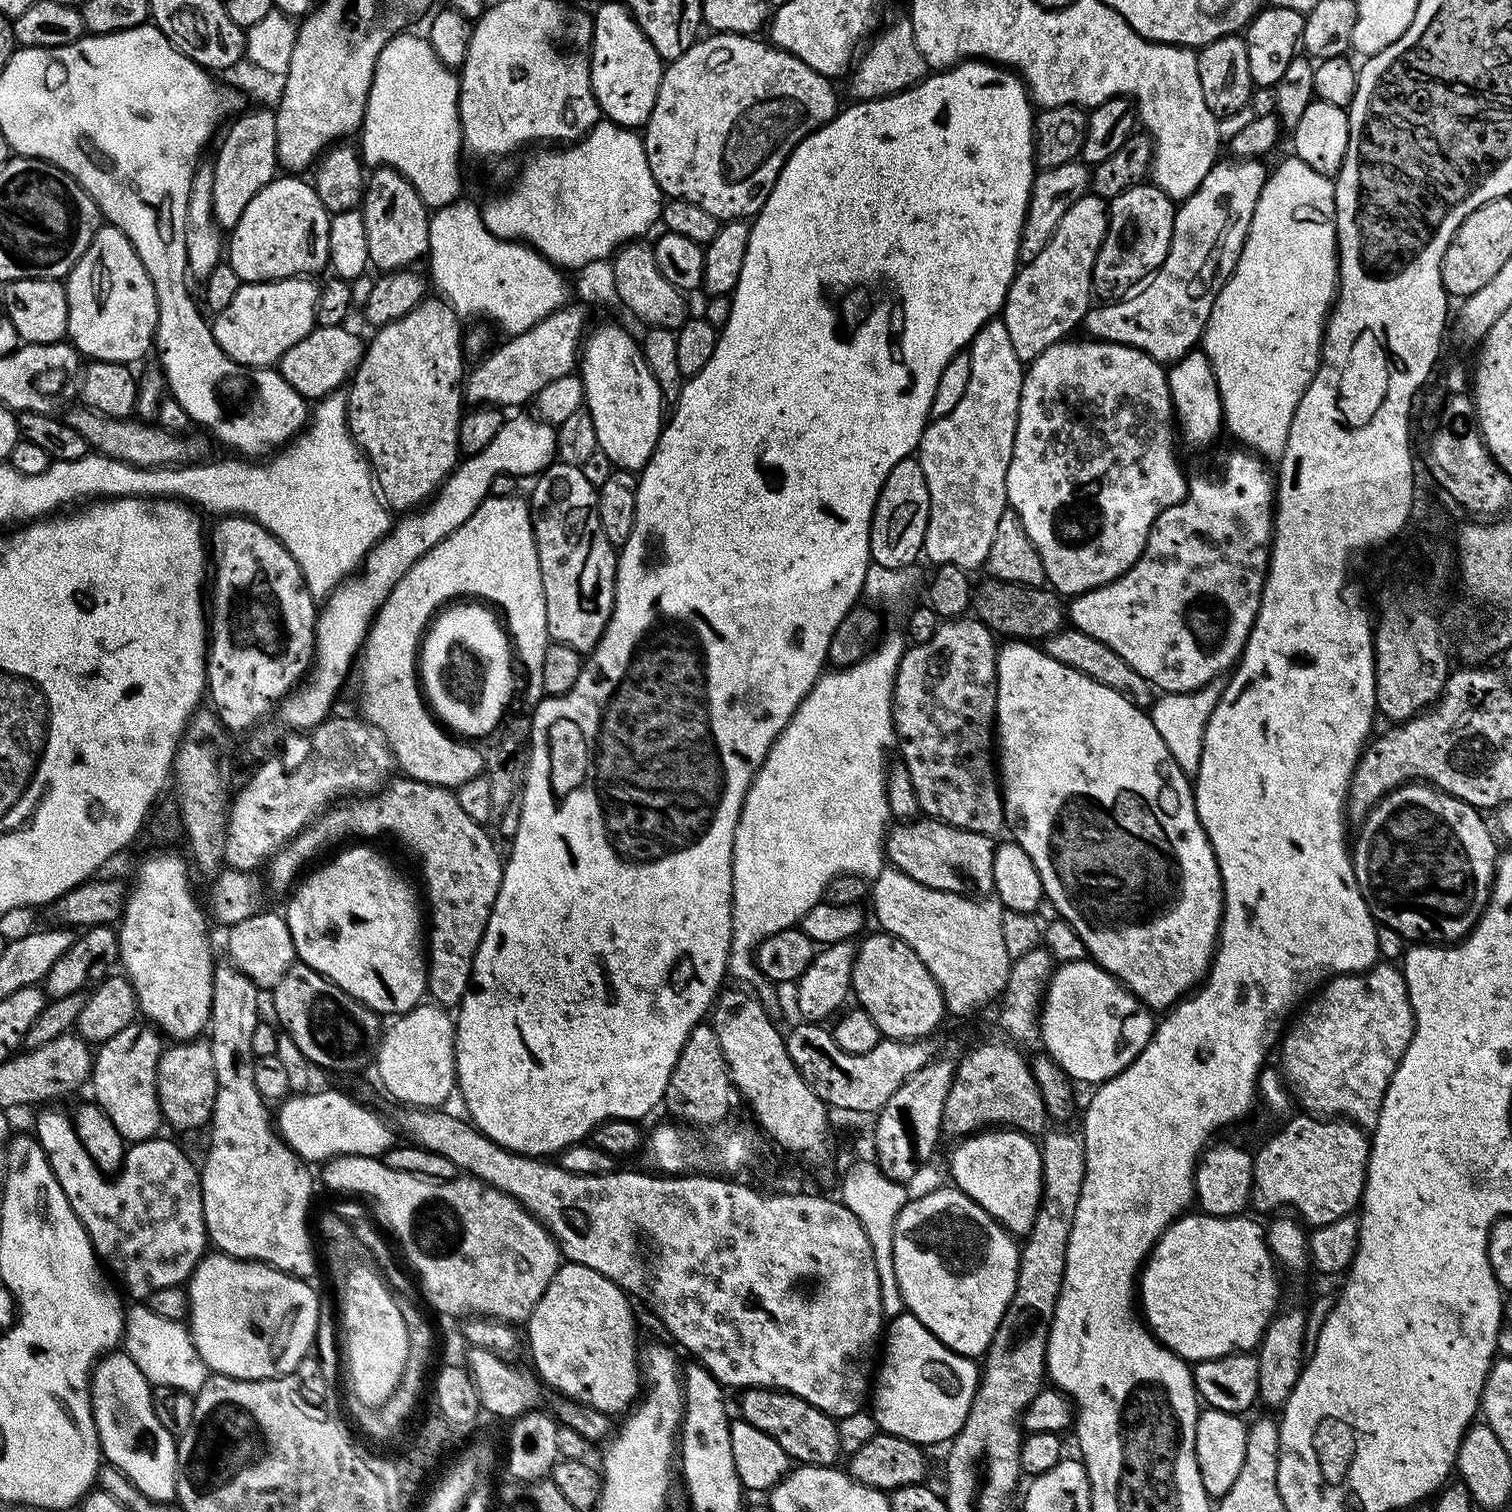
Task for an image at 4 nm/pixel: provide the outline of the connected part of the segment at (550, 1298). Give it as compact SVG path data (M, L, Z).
M561 1263L554 1278L550 1278L550 1286L546 1286L546 1294L542 1294L538 1306L534 1306L534 1314L526 1321L526 1348L532 1351L531 1367L535 1375L547 1387L549 1384L560 1392L556 1394L561 1397L577 1400L599 1412L627 1413L642 1392L642 1360L638 1348L636 1352L636 1316L628 1300L631 1300L629 1293L610 1278L598 1274L598 1270L581 1264Z

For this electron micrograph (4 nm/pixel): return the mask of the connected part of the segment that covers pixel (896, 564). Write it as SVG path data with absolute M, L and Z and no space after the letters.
M916 458L898 462L886 478L874 506L870 526L870 560L878 568L904 570L921 555L930 518L930 493L922 466Z

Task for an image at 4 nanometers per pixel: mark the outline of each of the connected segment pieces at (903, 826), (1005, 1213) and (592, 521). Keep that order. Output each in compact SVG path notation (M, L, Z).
M916 818L911 822L894 824L887 829L884 841L886 860L891 867L934 890L977 898L993 893L993 854L996 845L993 837L955 828L935 818Z
M985 1130L963 1137L957 1144L960 1145L952 1152L951 1183L978 1206L982 1206L982 1210L993 1216L1013 1237L1027 1236L1030 1226L1034 1226L1034 1214L1038 1214L1042 1195L1040 1144L1028 1133L1015 1130Z
M553 462L535 477L534 483L536 485L532 488L530 515L538 550L538 566L542 574L542 590L546 598L548 635L557 643L566 644L582 654L587 654L600 641L600 636L612 616L618 552L612 547L606 534L602 534L596 497L598 490L590 482L586 482L583 467Z

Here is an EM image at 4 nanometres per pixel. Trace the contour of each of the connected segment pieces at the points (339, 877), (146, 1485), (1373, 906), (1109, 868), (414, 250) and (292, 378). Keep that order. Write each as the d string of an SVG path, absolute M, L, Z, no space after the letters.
M356 842L353 848L345 847L345 852L337 851L329 864L324 864L321 868L313 867L307 875L303 877L300 883L295 885L294 891L291 893L292 901L288 904L288 912L286 911L286 919L288 929L294 938L294 946L299 963L310 966L318 974L322 974L330 982L334 982L342 990L346 990L348 996L353 996L359 1004L363 1004L366 1008L371 1008L377 1014L383 1014L388 1018L402 1016L410 1011L425 999L428 991L428 961L426 959L426 944L422 939L422 908L416 905L416 896L418 900L418 892L408 885L408 880L404 876L399 876L396 872L391 872L387 868L388 860L384 856L380 856L380 852L376 848L367 848L367 843Z
M113 1350L97 1359L90 1381L92 1413L100 1439L103 1459L119 1472L124 1472L146 1498L161 1502L176 1499L176 1442L158 1422L152 1401L153 1385L138 1370L127 1351Z
M1423 782L1403 784L1400 788L1395 788L1392 792L1384 795L1370 810L1368 817L1359 825L1360 833L1357 834L1356 844L1354 840L1354 847L1350 852L1352 869L1356 875L1360 893L1366 906L1372 912L1373 920L1398 930L1398 934L1402 934L1405 941L1408 942L1451 946L1463 940L1471 932L1472 927L1480 921L1480 915L1484 913L1484 908L1488 904L1488 897L1492 894L1492 880L1496 877L1498 851L1496 852L1496 844L1492 841L1492 832L1488 829L1487 822L1480 816L1483 815L1477 809L1471 808L1466 802L1462 802L1458 798L1432 787L1431 784Z
M1008 642L1005 644L1008 645L1005 648L1003 645L996 654L995 731L998 733L998 779L1002 785L1004 814L1010 828L1012 824L1013 833L1011 832L1011 835L1014 837L1016 843L1022 846L1022 850L1026 850L1026 854L1030 854L1030 862L1034 862L1034 870L1038 870L1038 878L1042 878L1045 897L1057 907L1059 919L1070 922L1070 926L1074 926L1074 931L1078 933L1078 938L1082 938L1082 942L1086 946L1092 963L1098 965L1102 970L1106 970L1115 980L1119 980L1145 1008L1149 1010L1157 1010L1156 1008L1167 1010L1173 1007L1181 998L1189 995L1203 981L1204 977L1208 975L1208 970L1216 951L1216 941L1220 935L1220 917L1224 914L1224 891L1220 886L1220 871L1217 868L1217 862L1214 858L1210 842L1206 838L1206 832L1202 830L1202 822L1198 818L1193 781L1181 770L1178 762L1174 762L1170 750L1166 750L1166 742L1162 742L1162 734L1158 734L1158 730L1154 730L1154 722L1151 715L1145 709L1134 706L1129 700L1122 698L1122 694L1118 694L1118 690L1110 690L1110 686L1102 686L1098 682L1086 678L1086 674L1082 674L1073 668L1062 666L1062 662L1054 662L1054 658L1047 656L1043 647L1037 646L1035 643Z
M376 166L367 173L366 187L363 193L362 215L366 226L366 246L371 267L379 270L399 270L415 265L420 255L428 249L428 221L430 209L422 202L418 190L401 174L399 168Z
M317 326L300 342L294 342L286 354L282 354L278 371L299 396L303 396L305 401L315 402L329 392L337 391L341 387L340 383L349 379L350 373L359 365L361 355L361 337L350 334L342 326Z

